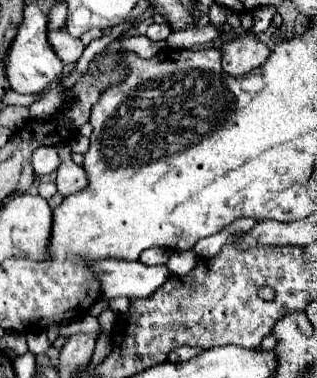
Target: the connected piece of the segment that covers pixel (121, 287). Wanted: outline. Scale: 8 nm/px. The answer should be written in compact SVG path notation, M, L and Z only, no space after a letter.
M100 261L96 265L96 275L102 283L102 293L106 299L114 297L140 297L146 299L170 277L166 265L148 267L140 261Z

